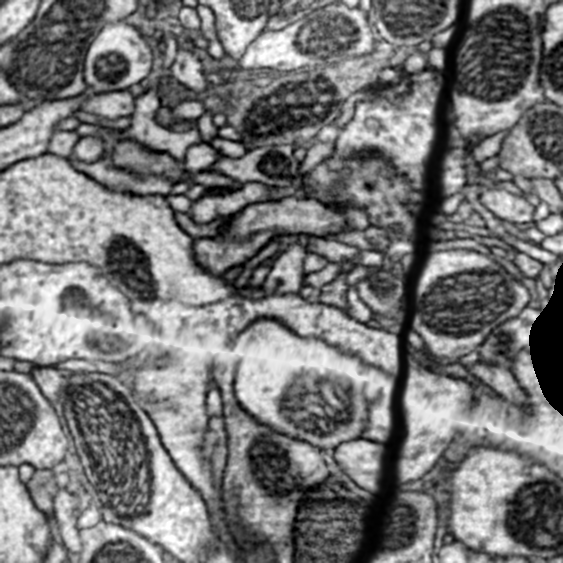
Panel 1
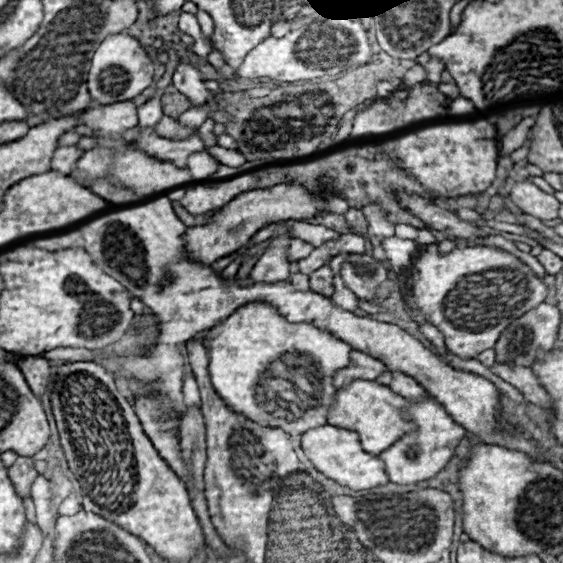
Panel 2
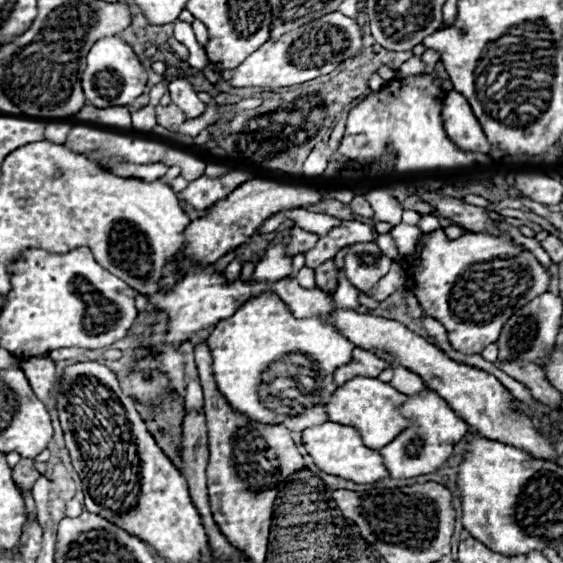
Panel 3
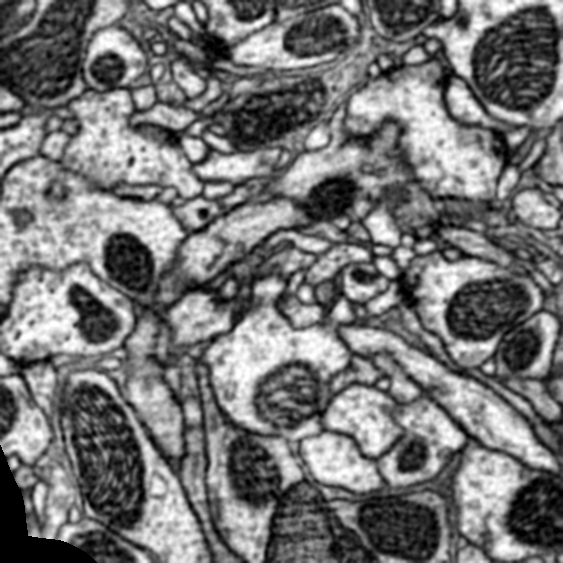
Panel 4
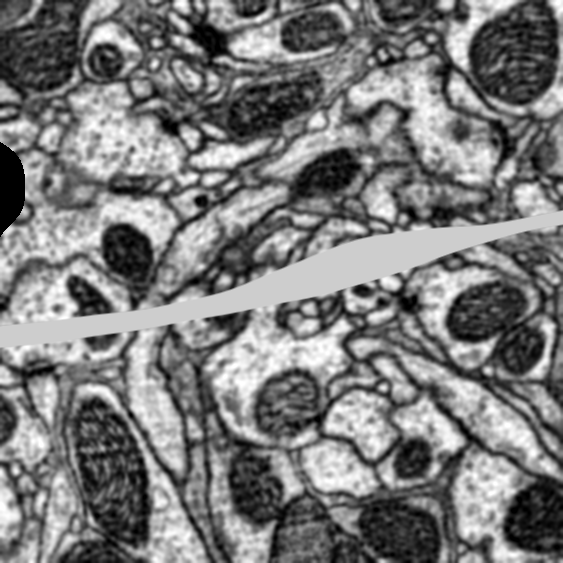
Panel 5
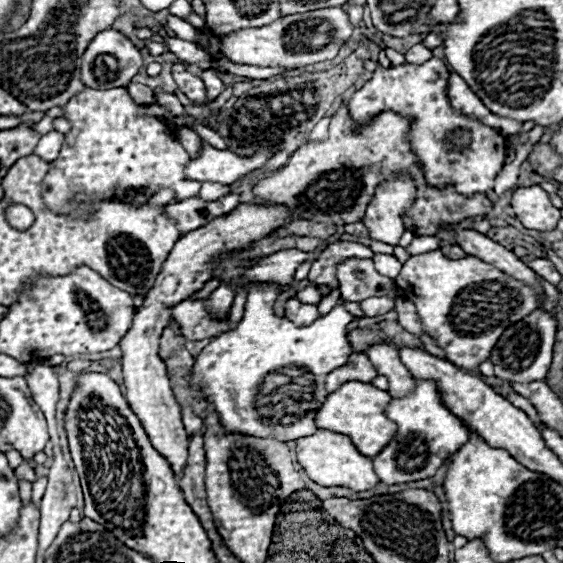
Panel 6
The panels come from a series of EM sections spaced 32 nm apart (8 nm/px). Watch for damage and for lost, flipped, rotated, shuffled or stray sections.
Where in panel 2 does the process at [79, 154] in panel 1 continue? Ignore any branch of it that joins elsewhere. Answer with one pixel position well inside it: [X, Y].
[112, 159]

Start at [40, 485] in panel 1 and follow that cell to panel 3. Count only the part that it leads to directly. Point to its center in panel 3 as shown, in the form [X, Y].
[24, 475]

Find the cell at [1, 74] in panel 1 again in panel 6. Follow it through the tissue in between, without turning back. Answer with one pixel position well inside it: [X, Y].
[0, 103]

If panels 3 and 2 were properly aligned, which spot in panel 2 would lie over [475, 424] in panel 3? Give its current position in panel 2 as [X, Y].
[472, 428]

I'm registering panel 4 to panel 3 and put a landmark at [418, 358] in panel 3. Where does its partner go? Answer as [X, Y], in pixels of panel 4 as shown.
[417, 369]

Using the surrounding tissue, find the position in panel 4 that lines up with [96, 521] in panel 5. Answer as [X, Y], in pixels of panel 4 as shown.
[94, 511]

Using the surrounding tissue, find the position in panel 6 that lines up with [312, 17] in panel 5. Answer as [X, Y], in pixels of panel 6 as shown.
[313, 21]

